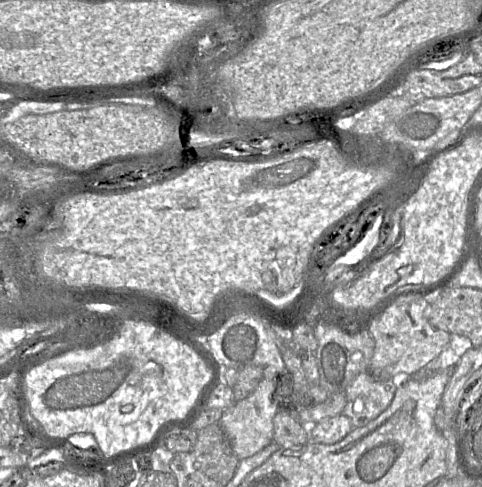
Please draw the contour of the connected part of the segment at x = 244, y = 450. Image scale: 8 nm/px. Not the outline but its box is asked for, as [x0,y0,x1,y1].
[219,377,280,460]

